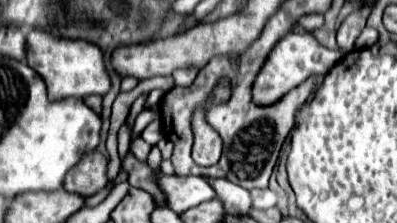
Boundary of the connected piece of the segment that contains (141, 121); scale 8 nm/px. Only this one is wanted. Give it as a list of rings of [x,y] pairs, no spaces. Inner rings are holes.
[[[144,109],[144,111],[136,117],[136,123],[134,123],[134,135],[140,135],[142,129],[144,129],[148,123],[152,123],[154,119],[158,119],[158,113],[154,113],[152,109]]]

